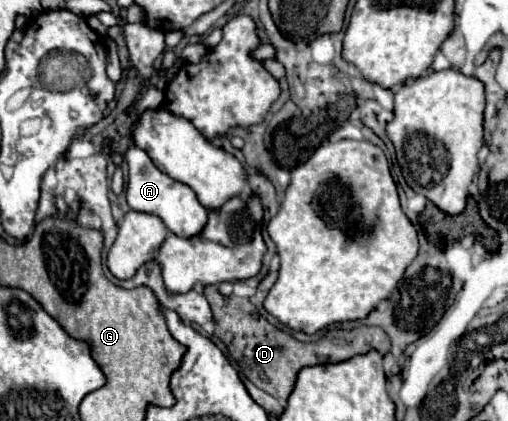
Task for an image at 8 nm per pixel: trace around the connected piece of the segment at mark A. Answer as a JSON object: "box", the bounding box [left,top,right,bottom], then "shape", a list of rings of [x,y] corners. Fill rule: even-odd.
{"box":[125,145,207,239],"shape":[[[132,145],[125,151],[125,161],[129,165],[129,185],[127,185],[127,203],[133,211],[139,213],[151,213],[161,217],[165,227],[175,233],[177,237],[191,239],[203,233],[207,225],[207,209],[201,209],[201,203],[197,201],[197,195],[187,185],[181,185],[179,181],[173,181],[171,177],[165,177],[151,161],[149,155]]]}

